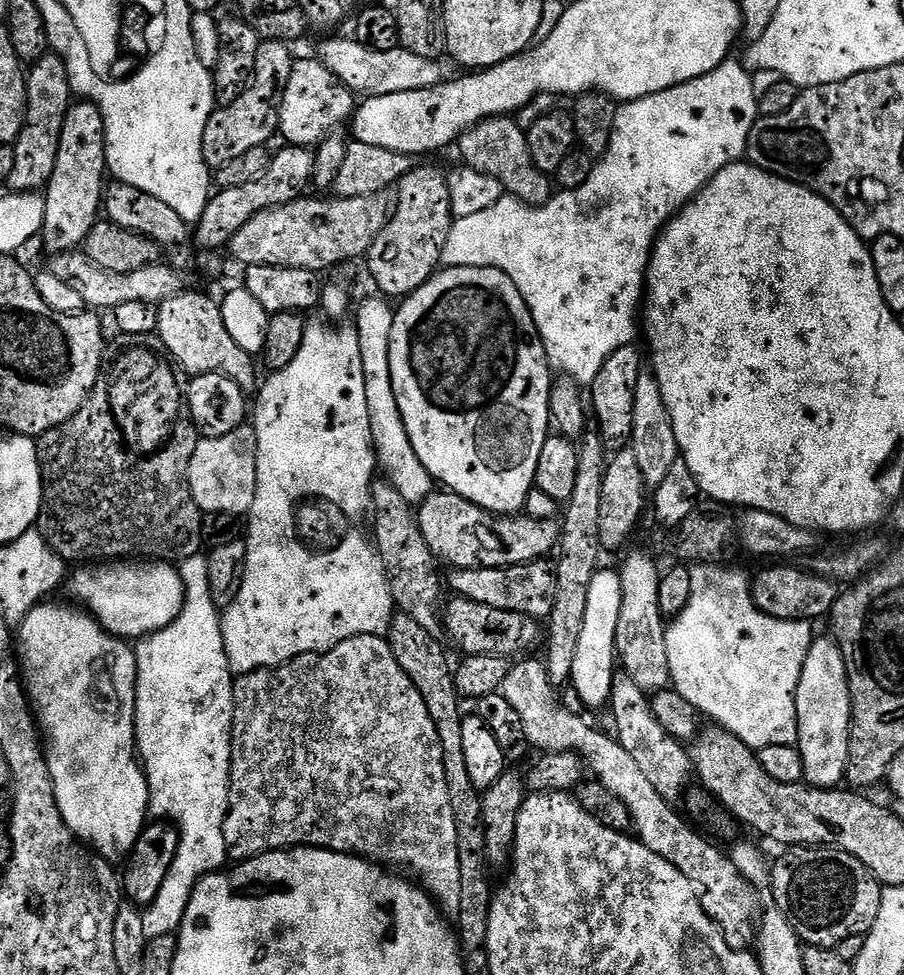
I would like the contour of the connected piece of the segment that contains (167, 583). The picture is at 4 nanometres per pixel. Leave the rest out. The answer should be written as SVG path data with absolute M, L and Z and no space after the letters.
M152 562L148 568L104 568L80 576L72 572L69 583L101 627L124 640L138 640L167 628L184 607L183 582L179 571L169 563Z

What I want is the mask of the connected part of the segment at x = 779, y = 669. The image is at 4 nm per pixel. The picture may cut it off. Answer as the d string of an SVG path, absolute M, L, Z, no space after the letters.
M697 564L691 569L691 574L692 593L690 594L689 602L682 609L680 615L667 625L664 633L671 687L674 688L677 684L680 684L679 690L675 692L682 694L682 698L686 698L686 702L690 702L690 706L694 706L701 717L707 718L709 716L712 719L709 721L715 722L728 732L732 732L742 743L747 744L753 750L759 750L766 746L793 747L798 738L796 691L798 690L798 682L802 678L802 666L806 662L806 654L810 650L814 639L814 633L812 633L813 625L807 620L779 620L773 616L766 615L762 610L758 610L758 606L752 597L752 586L749 577L746 578L742 573L735 572L732 566Z

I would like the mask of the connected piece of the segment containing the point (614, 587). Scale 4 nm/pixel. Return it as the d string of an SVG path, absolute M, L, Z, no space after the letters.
M599 569L590 582L584 624L570 678L572 689L574 688L583 704L590 708L598 708L602 704L604 706L610 699L613 674L618 662L616 638L622 604L619 571Z

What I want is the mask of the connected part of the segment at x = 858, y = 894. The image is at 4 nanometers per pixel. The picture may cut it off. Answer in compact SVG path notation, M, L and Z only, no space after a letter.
M796 846L770 868L775 911L790 922L805 945L835 949L851 936L864 938L878 918L882 885L858 858L837 848Z

